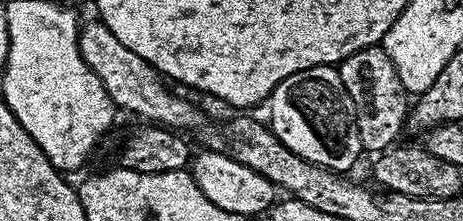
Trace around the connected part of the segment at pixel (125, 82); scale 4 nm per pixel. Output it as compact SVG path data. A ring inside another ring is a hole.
M94 19L88 24L86 21L80 27L81 58L85 58L89 70L93 70L93 74L97 74L97 78L101 78L101 86L105 86L116 109L123 111L124 108L127 112L136 112L141 118L140 121L158 124L172 130L202 128L205 123L202 110L195 108L193 101L186 100L185 97L178 96L175 92L170 92L166 88L168 85L165 83L164 77L153 65L145 62L145 58L141 58L141 54L133 54L133 50L129 50L129 46L125 46L125 42L121 42L121 38L117 38L113 34L113 30L109 30L109 26L103 24L102 19Z

